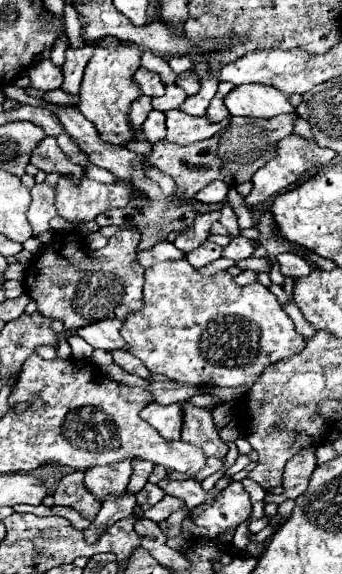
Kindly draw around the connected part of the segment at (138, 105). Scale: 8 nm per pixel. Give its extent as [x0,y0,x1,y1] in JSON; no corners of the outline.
[129,96,153,130]

